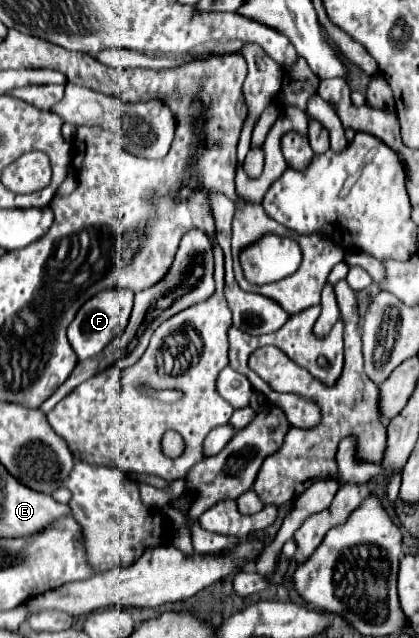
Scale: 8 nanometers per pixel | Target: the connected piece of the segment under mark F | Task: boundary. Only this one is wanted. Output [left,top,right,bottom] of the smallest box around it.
[67,288,133,362]

